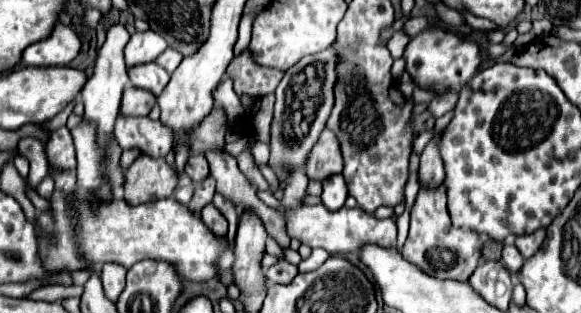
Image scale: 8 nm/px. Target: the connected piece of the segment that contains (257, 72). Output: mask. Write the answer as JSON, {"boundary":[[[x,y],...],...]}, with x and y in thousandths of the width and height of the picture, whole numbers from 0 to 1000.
{"boundary":[[[420,157],[413,176],[399,188],[399,201],[389,220],[392,246],[403,259],[403,291],[410,310],[434,310],[434,316],[451,316],[461,297],[472,297],[475,272],[485,252],[482,220],[465,220],[441,208],[434,195],[430,157]]]}

